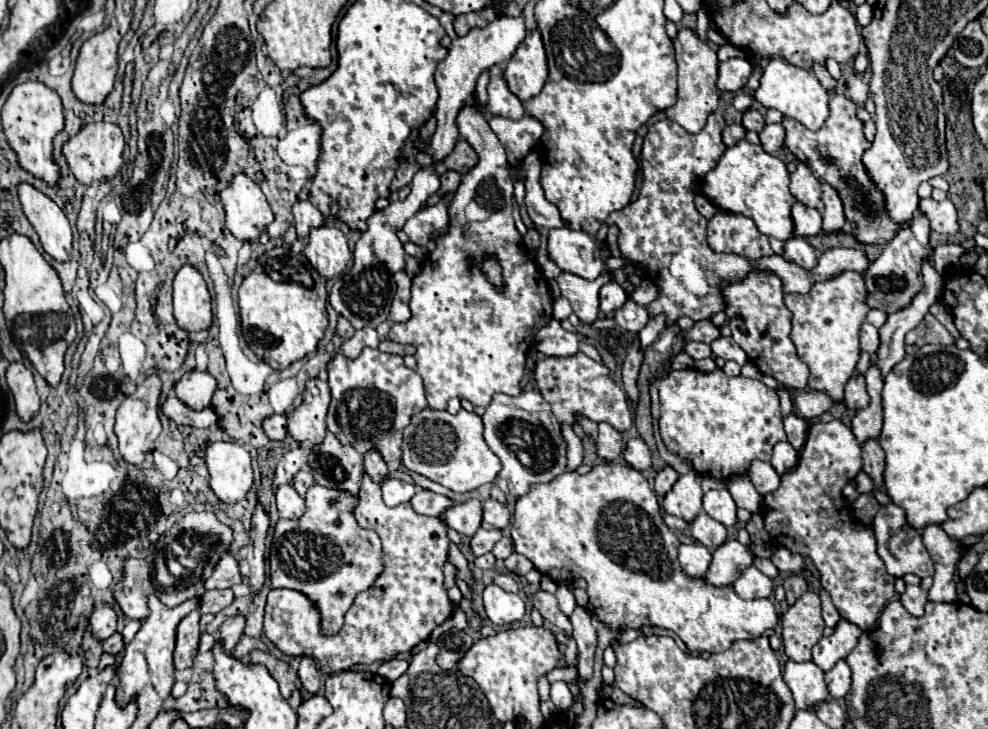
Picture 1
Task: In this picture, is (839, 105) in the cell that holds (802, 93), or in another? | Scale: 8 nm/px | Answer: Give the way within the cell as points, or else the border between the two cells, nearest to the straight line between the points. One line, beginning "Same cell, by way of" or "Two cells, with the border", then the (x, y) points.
Two cells, with the border (783, 117), (793, 118), (810, 130), (819, 130), (828, 119), (829, 95), (831, 93)

